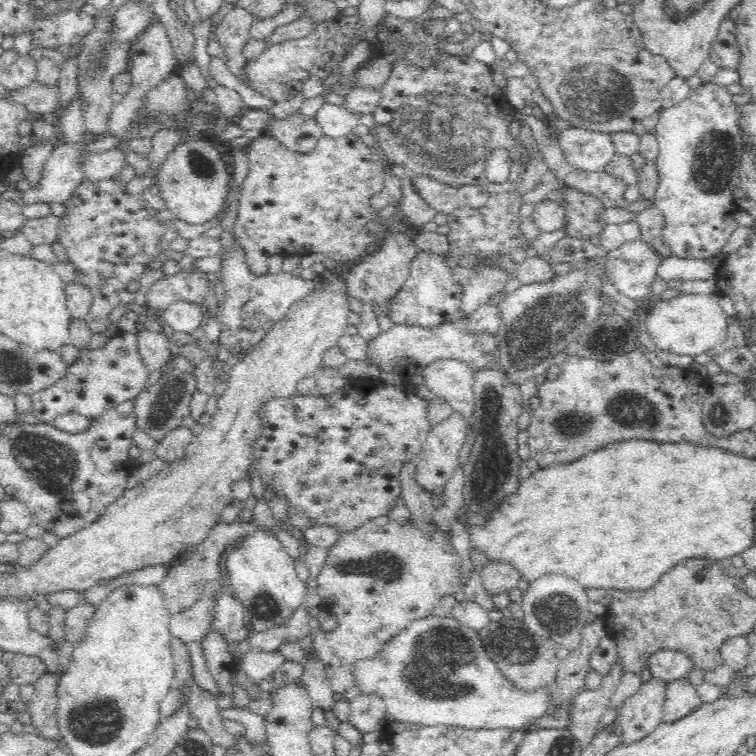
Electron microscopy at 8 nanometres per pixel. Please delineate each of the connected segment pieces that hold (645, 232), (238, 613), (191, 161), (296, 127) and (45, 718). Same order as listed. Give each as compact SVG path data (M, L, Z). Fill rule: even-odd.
M656 205L648 206L637 213L635 220L639 226L637 239L647 244L659 258L670 257L668 247L662 238L662 227L664 226L663 214Z
M221 594L216 609L218 609L218 616L216 616L216 622L211 625L213 630L217 630L228 640L248 639L252 627L246 626L245 606L238 599L234 596Z
M196 138L179 144L164 157L157 184L161 199L173 216L200 224L224 211L226 196L232 185L232 173L231 168L221 160L223 149L204 138Z
M299 111L271 118L263 133L282 143L288 150L301 153L311 151L323 135L316 117Z
M44 671L33 683L34 692L30 700L26 703L26 710L31 715L32 724L37 728L37 734L53 738L54 743L61 743L58 738L59 728L57 725L56 711L57 711L57 684L60 678L60 673L52 671Z

